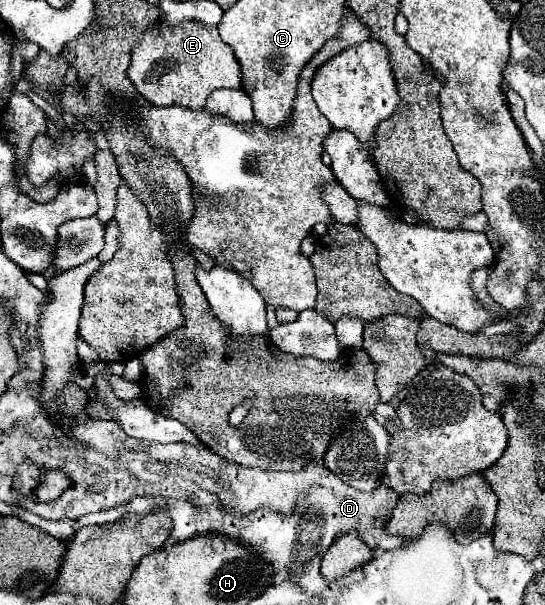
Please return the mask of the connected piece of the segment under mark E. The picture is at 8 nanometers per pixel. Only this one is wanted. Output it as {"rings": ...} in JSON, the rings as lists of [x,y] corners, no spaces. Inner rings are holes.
{"rings":[[[159,20],[155,26],[145,30],[141,40],[135,44],[127,76],[139,94],[153,106],[203,110],[205,100],[213,90],[241,88],[242,72],[231,46],[221,42],[217,26],[189,20],[171,26],[167,20]]]}

